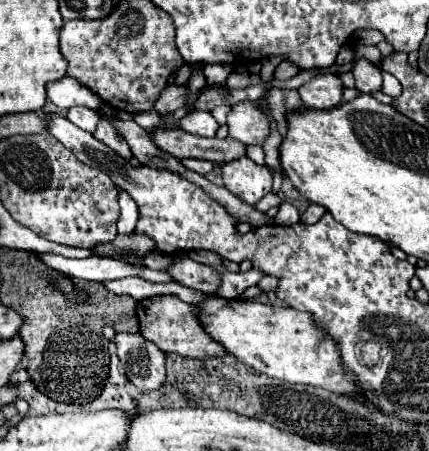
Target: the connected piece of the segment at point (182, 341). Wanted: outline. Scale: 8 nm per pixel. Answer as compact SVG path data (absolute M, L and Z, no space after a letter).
M154 295L138 303L136 307L138 319L140 319L140 333L156 343L166 353L178 353L182 357L194 357L194 359L208 359L208 357L222 357L226 355L226 349L208 337L204 325L200 325L198 307L192 303L184 303L176 295Z

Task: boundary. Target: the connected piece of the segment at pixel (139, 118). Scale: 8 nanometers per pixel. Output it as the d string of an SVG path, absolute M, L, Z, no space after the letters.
M152 109L152 111L144 111L144 113L136 113L136 115L134 115L134 121L136 121L140 127L144 127L144 129L150 131L154 125L160 123L158 117L160 117L160 115Z

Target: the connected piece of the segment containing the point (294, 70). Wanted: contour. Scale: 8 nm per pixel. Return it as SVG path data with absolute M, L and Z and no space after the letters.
M282 61L278 67L276 67L276 71L274 71L274 77L276 79L292 79L294 75L298 75L300 73L300 69L296 67L296 65L290 65L290 61Z

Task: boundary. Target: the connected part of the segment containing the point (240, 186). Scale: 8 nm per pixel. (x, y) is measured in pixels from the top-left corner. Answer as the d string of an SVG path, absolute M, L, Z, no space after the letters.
M248 157L222 165L224 187L248 205L260 201L272 191L272 173L266 165L256 165Z

